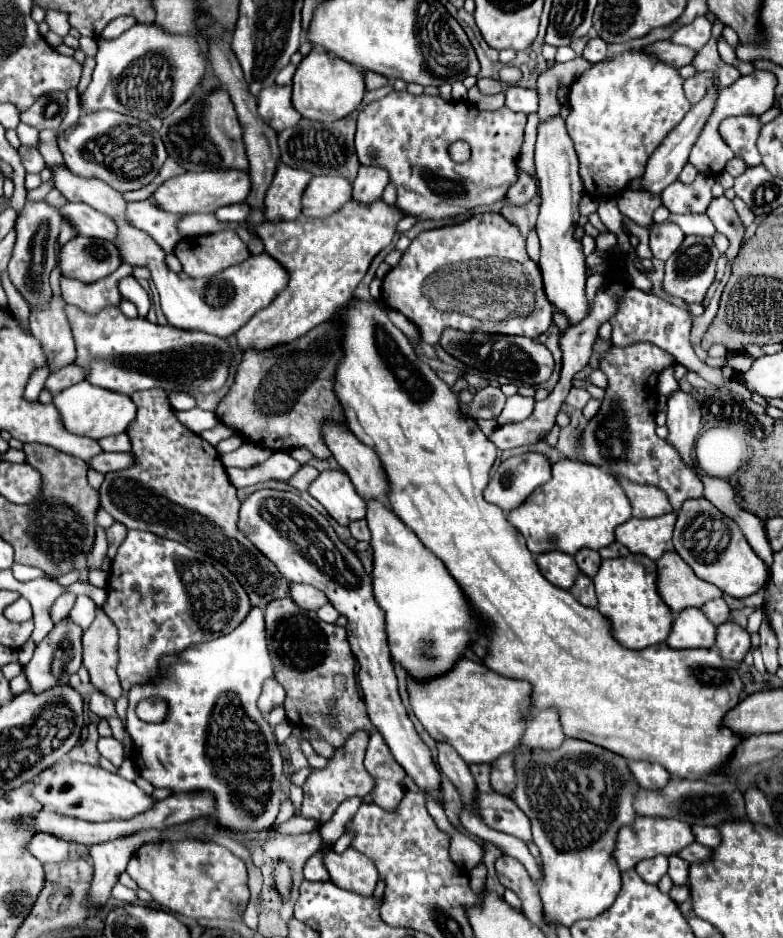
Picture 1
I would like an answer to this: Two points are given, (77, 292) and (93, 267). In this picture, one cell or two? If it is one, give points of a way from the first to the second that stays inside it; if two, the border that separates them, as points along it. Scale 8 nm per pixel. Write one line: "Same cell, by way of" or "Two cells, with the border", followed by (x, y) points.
Two cells, with the border (61, 276), (77, 279), (82, 283), (95, 283), (111, 275), (123, 262)

